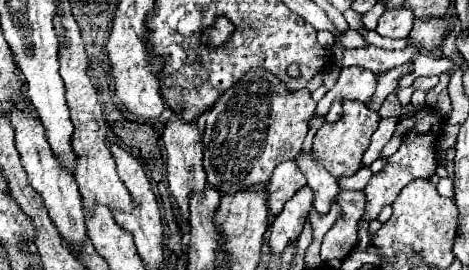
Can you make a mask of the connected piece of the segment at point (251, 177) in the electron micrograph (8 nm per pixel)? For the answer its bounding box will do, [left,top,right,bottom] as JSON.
[203,69,317,193]

